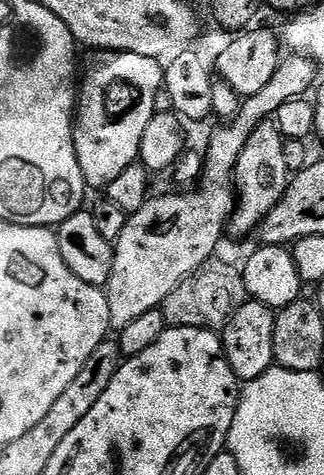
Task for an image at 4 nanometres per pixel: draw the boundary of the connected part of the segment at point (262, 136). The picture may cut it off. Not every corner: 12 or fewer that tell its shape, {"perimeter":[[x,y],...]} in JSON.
{"perimeter":[[276,121],[239,156],[227,227],[245,238],[283,200],[291,172]]}

